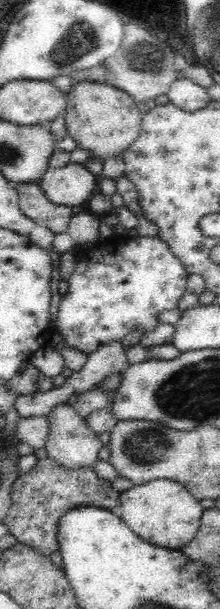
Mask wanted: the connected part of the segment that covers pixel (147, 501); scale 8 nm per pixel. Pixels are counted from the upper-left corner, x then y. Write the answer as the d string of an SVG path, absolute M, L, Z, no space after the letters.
M156 479L146 484L134 485L128 490L121 491L120 509L118 516L140 538L160 546L174 549L186 546L196 536L201 525L201 516L204 508L192 493L174 480Z

